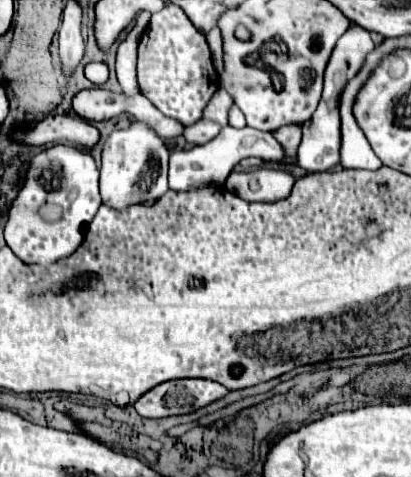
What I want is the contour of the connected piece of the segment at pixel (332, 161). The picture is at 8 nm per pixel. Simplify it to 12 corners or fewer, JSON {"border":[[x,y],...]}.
{"border":[[325,82],[313,118],[303,124],[297,164],[325,172],[339,164],[339,96]]}

